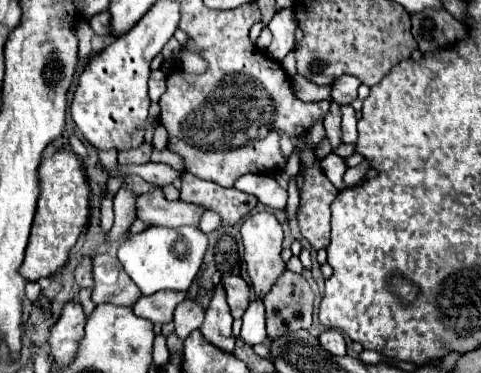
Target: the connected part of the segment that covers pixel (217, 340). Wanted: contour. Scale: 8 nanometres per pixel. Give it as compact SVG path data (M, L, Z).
M218 283L214 287L210 305L204 313L204 323L200 325L202 335L216 347L220 347L222 351L232 353L234 351L234 341L232 339L232 315L226 303L226 293L224 293L224 285Z

